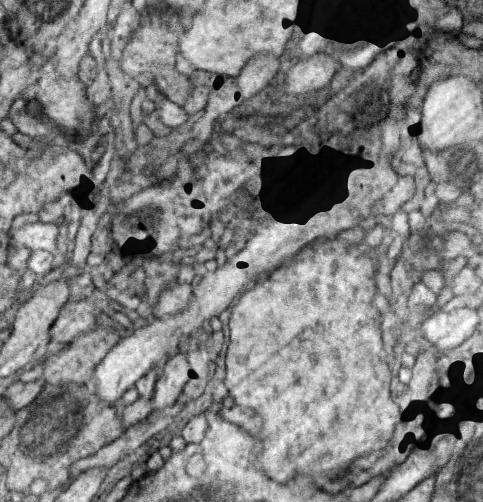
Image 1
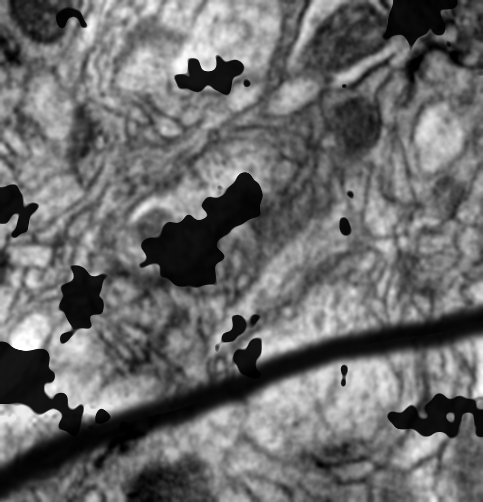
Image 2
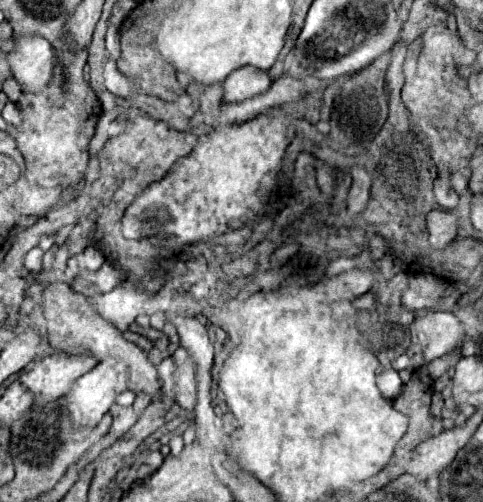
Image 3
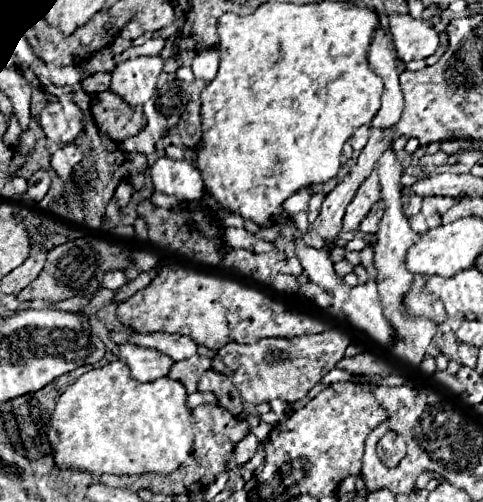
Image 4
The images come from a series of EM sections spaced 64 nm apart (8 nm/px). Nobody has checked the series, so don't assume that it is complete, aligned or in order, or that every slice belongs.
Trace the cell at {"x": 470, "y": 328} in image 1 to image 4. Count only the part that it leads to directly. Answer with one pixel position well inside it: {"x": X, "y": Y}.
{"x": 133, "y": 79}

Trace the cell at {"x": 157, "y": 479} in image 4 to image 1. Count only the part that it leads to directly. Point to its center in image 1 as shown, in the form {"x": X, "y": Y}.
{"x": 154, "y": 48}

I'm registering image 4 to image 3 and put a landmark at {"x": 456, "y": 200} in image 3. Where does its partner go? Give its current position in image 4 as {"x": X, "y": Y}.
{"x": 36, "y": 171}

